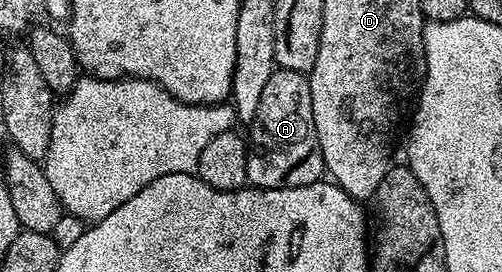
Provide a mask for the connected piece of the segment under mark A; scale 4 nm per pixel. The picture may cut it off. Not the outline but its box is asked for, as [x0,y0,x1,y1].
[248,68,325,189]

